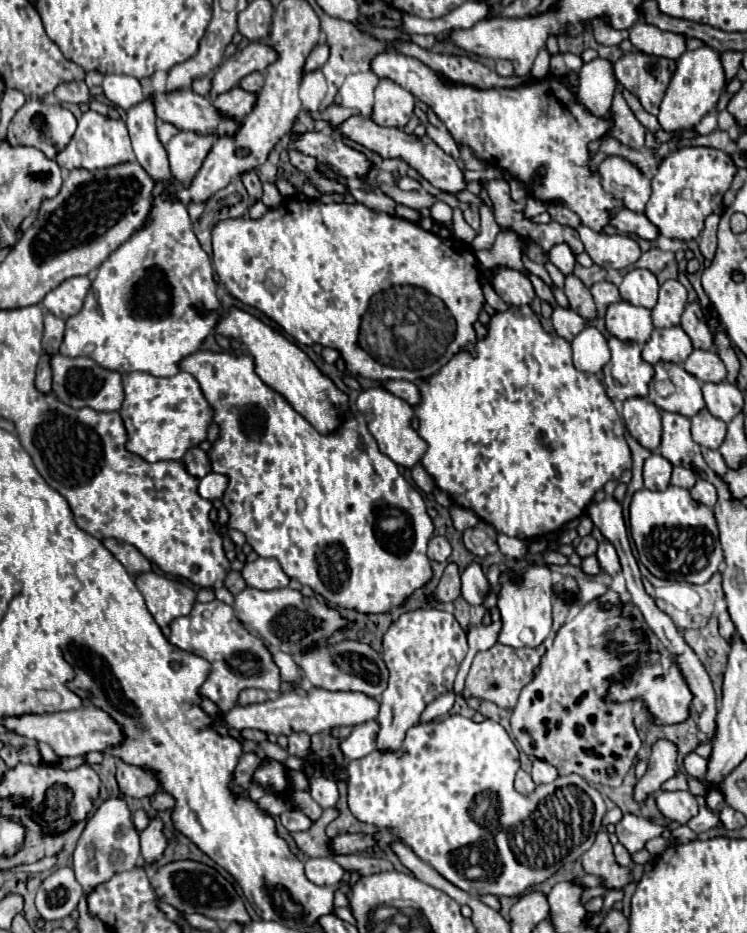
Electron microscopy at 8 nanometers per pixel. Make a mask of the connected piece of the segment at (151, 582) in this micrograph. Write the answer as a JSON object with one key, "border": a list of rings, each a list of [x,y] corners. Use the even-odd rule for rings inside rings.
{"border":[[[156,572],[136,574],[134,582],[158,626],[168,626],[174,618],[188,614],[196,602],[192,588]]]}

